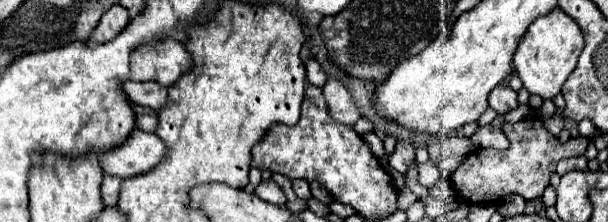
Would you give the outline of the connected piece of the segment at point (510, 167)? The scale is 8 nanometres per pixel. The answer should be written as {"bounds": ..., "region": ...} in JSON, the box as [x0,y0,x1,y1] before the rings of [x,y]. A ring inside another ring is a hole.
{"bounds":[452,116,590,204],"region":[[[528,116],[516,124],[504,124],[504,134],[510,140],[508,150],[494,150],[494,148],[480,148],[470,152],[464,162],[452,174],[452,182],[456,192],[476,204],[496,202],[508,194],[520,194],[526,200],[542,196],[548,186],[550,176],[556,172],[556,164],[568,156],[582,156],[590,138],[570,138],[568,142],[560,142],[560,138],[552,136],[538,116]]]}

